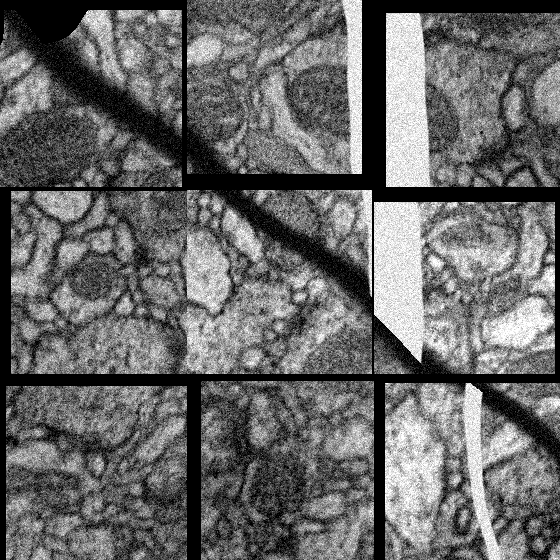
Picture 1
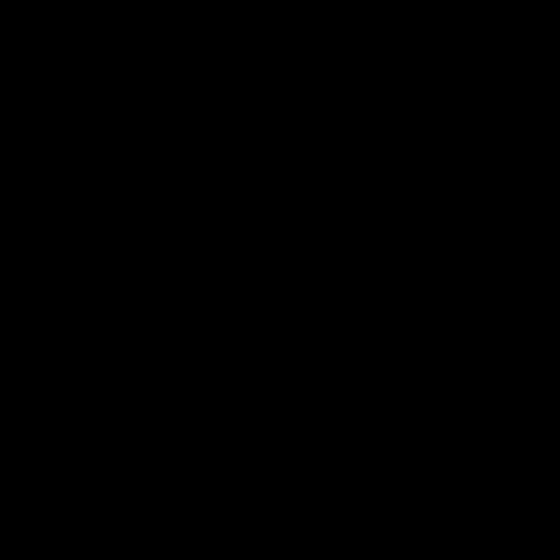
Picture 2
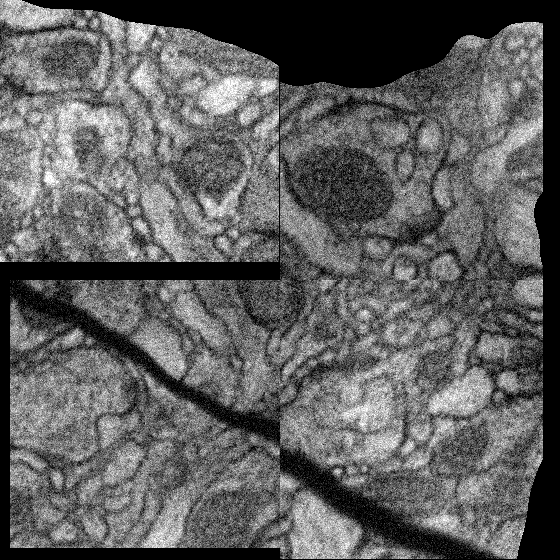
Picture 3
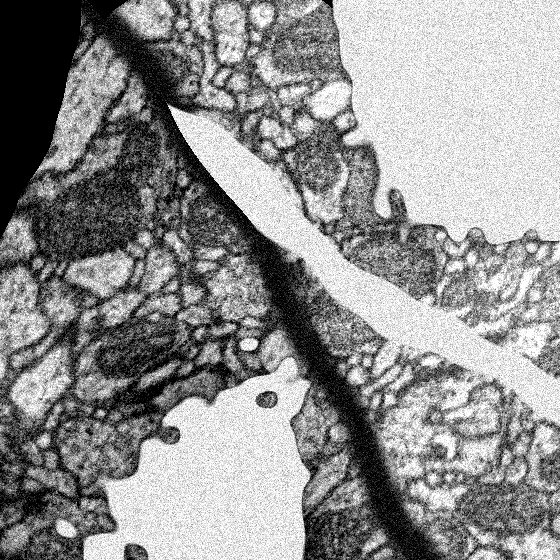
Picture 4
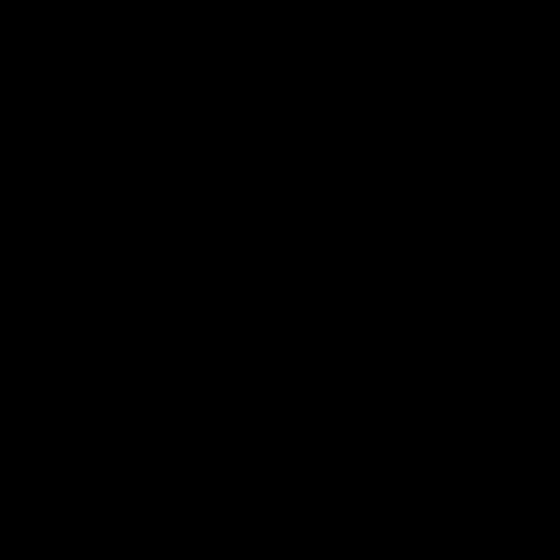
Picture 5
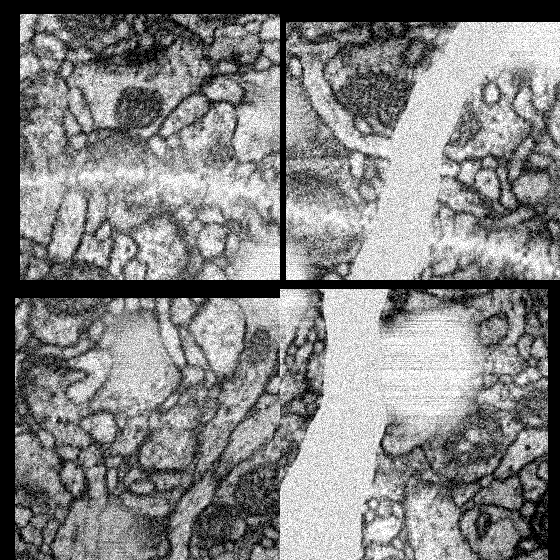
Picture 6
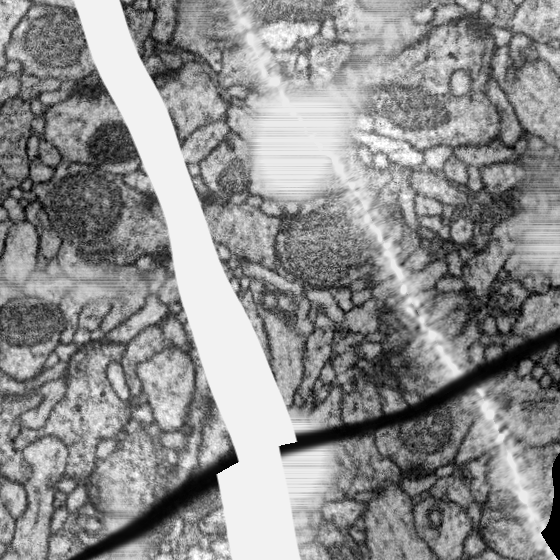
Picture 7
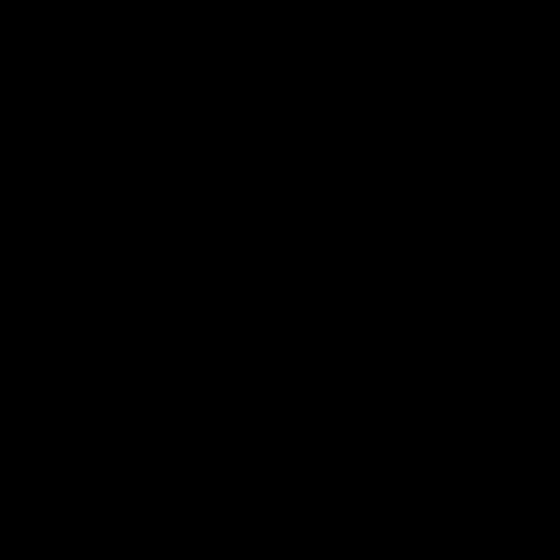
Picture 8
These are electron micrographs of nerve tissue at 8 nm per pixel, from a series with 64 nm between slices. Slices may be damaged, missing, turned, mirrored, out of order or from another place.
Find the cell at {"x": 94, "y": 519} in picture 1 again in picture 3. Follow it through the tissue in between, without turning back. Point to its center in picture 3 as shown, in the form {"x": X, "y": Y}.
{"x": 46, "y": 516}

